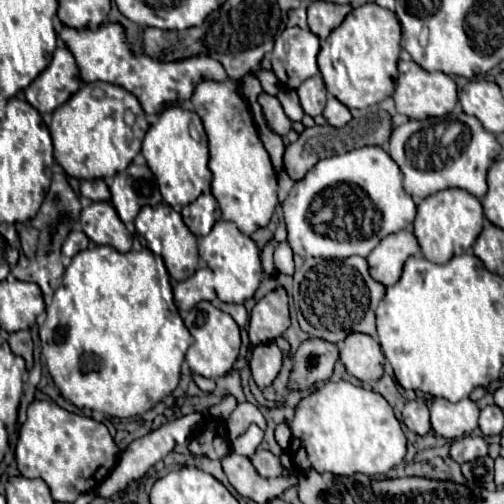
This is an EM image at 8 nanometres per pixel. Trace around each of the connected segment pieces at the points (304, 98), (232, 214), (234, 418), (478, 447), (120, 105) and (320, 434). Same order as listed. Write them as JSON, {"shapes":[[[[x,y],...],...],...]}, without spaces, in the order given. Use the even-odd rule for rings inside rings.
{"shapes":[[[[314,75],[310,79],[306,79],[300,87],[298,87],[298,97],[302,103],[302,109],[316,117],[322,113],[324,105],[326,105],[326,87],[322,81],[322,75]]],[[[200,79],[192,93],[194,111],[204,123],[208,137],[208,169],[212,173],[212,195],[216,197],[222,217],[232,221],[244,235],[266,227],[276,209],[276,173],[268,151],[256,131],[248,103],[242,99],[234,81]]],[[[240,403],[228,419],[224,419],[224,427],[226,427],[226,435],[230,441],[234,441],[236,437],[240,437],[252,423],[256,425],[266,425],[262,413],[252,405],[252,403]]],[[[468,435],[468,437],[462,437],[462,439],[456,439],[452,441],[450,445],[450,457],[456,461],[456,463],[464,463],[464,461],[472,461],[476,457],[482,457],[488,453],[488,445],[482,437],[474,437],[474,435]]],[[[102,83],[98,87],[106,91],[104,99],[94,99],[90,95],[92,85],[82,85],[64,107],[58,107],[52,114],[50,135],[54,141],[54,159],[76,179],[110,179],[124,171],[140,153],[142,139],[150,127],[146,125],[146,115],[132,93],[112,83]],[[126,109],[134,109],[136,121],[132,127],[124,123]]],[[[328,381],[324,387],[302,399],[290,421],[292,437],[304,455],[298,467],[328,471],[334,475],[366,473],[370,477],[390,471],[406,455],[406,437],[388,401],[374,391],[348,381]]]]}

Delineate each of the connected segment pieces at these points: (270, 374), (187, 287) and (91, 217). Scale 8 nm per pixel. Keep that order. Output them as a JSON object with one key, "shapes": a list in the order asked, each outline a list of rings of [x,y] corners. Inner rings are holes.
{"shapes":[[[[264,343],[252,349],[250,369],[260,389],[268,387],[276,379],[280,367],[282,367],[282,351],[278,349],[276,343]]],[[[208,267],[198,269],[186,281],[180,281],[174,287],[174,303],[180,311],[190,311],[200,301],[214,301],[214,285],[212,285],[212,271]]],[[[96,201],[80,213],[82,231],[98,245],[110,245],[120,253],[132,249],[132,233],[106,201]]]]}

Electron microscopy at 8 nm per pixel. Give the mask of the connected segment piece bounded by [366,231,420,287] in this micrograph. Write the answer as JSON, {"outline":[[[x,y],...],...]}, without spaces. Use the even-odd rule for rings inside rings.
{"outline":[[[398,231],[396,235],[386,235],[366,257],[370,265],[370,275],[386,287],[394,285],[402,275],[404,261],[418,251],[420,245],[412,231]]]}

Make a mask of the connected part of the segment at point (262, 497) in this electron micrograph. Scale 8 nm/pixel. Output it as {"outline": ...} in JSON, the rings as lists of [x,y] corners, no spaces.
{"outline":[[[228,453],[222,459],[222,469],[230,481],[230,485],[244,497],[256,501],[256,503],[268,503],[274,497],[280,497],[284,489],[290,485],[296,485],[296,477],[290,473],[288,479],[276,477],[276,479],[266,479],[260,477],[254,465],[250,463],[248,457]]]}

